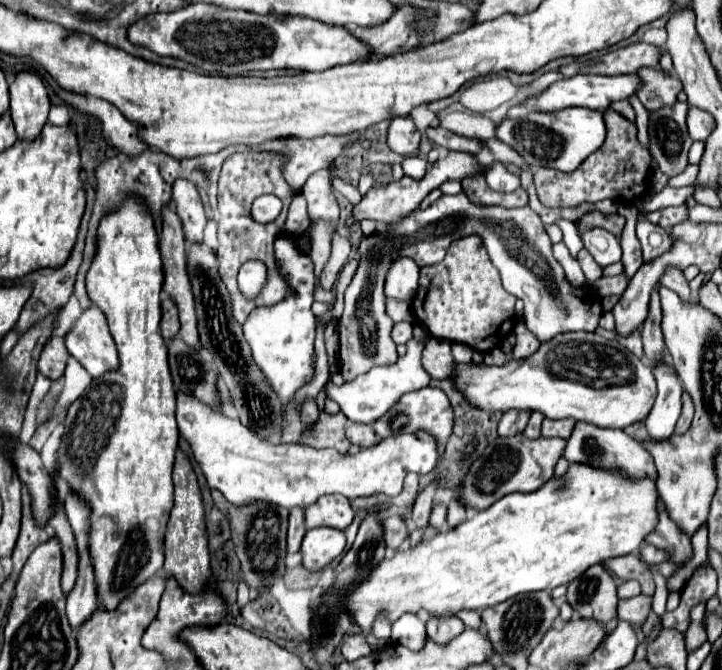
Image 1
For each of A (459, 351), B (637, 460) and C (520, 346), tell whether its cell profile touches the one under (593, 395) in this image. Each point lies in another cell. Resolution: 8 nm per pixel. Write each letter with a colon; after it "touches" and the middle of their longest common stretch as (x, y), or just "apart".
A: touches (464, 364)
B: touches (600, 426)
C: touches (526, 358)

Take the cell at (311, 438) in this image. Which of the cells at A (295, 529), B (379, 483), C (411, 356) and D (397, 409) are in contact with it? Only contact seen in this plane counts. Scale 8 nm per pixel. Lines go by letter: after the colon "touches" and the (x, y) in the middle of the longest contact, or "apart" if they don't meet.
A: apart
B: touches (324, 447)
C: touches (344, 415)
D: apart

